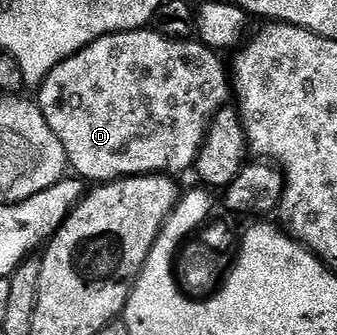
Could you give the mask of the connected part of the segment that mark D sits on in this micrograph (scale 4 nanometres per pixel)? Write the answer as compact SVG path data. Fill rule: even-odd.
M153 28L133 29L123 33L109 33L76 51L68 59L64 59L37 86L36 104L44 115L48 127L52 127L52 135L60 139L60 143L66 152L66 164L83 182L105 183L107 181L119 181L121 177L139 177L145 173L164 173L167 175L179 175L187 169L193 170L194 161L198 157L198 151L202 146L202 140L206 137L206 128L210 125L211 118L216 111L227 108L232 97L232 77L228 72L228 65L221 61L219 54L197 39L177 41L168 39L164 35L154 32Z

